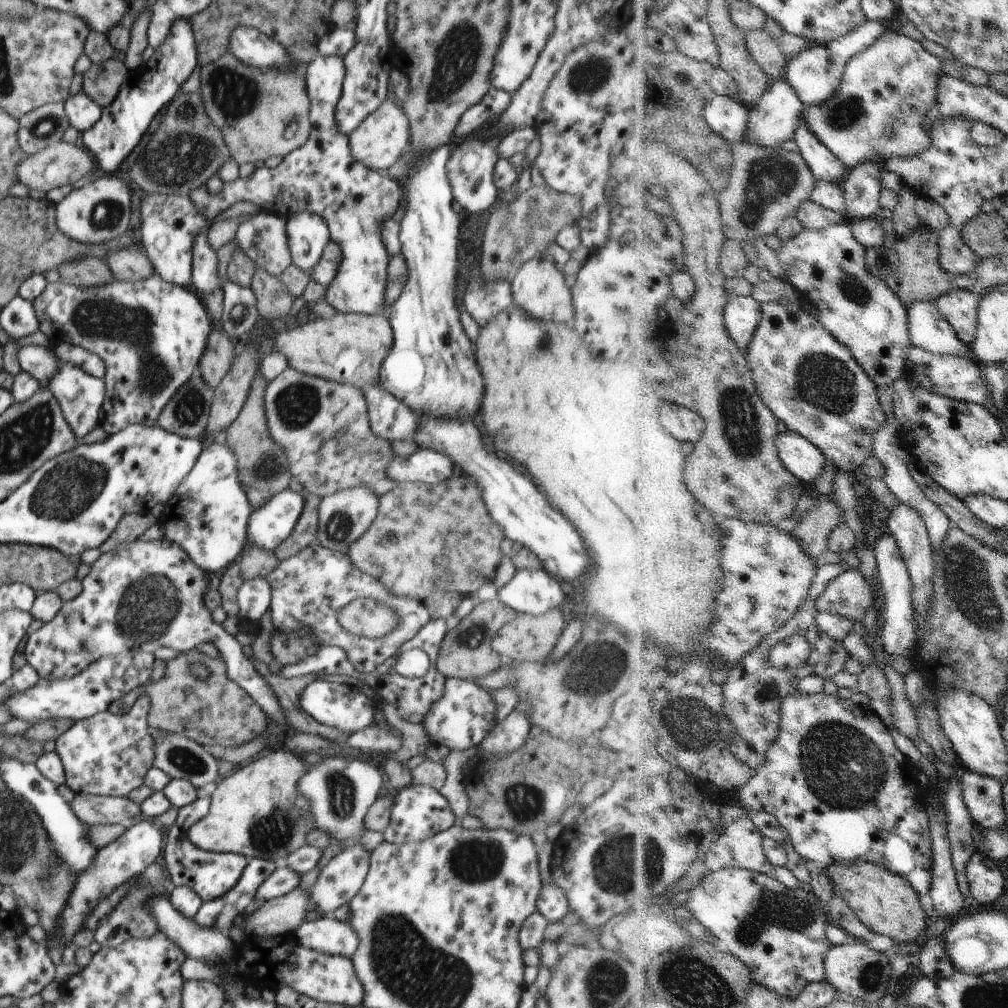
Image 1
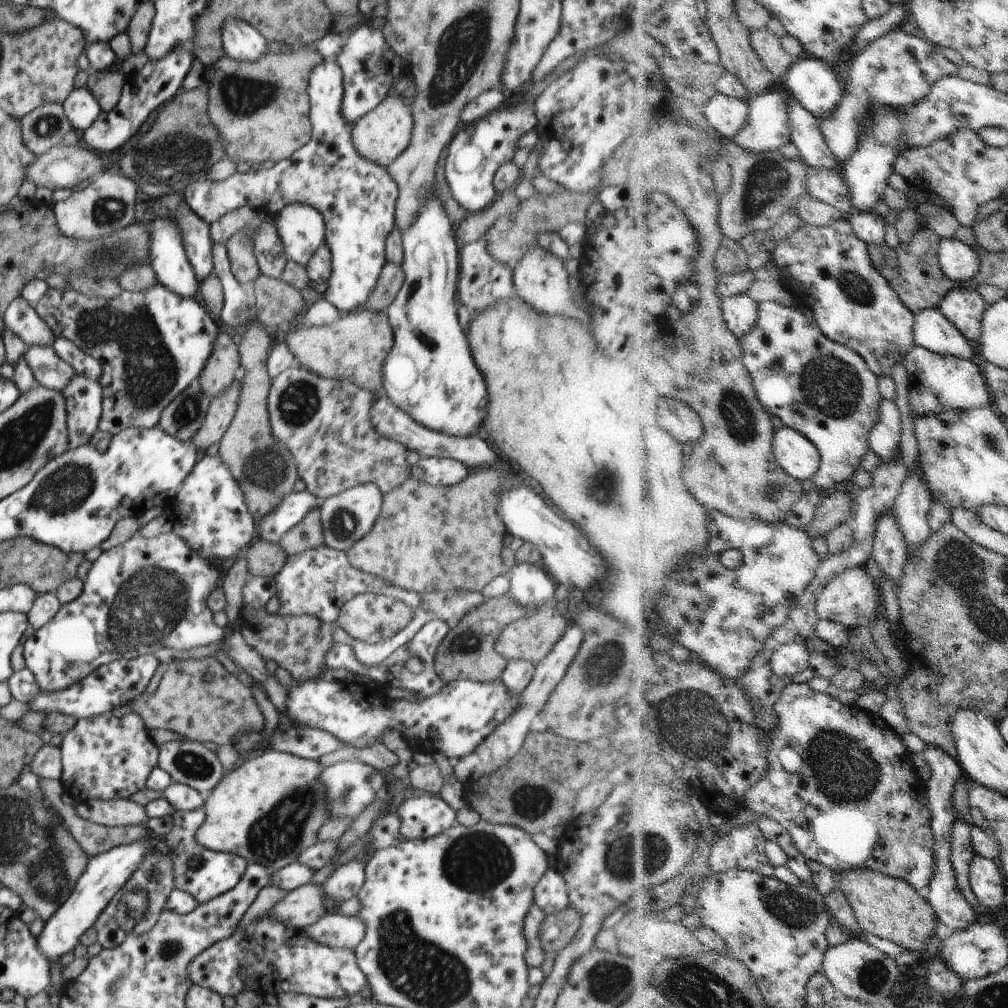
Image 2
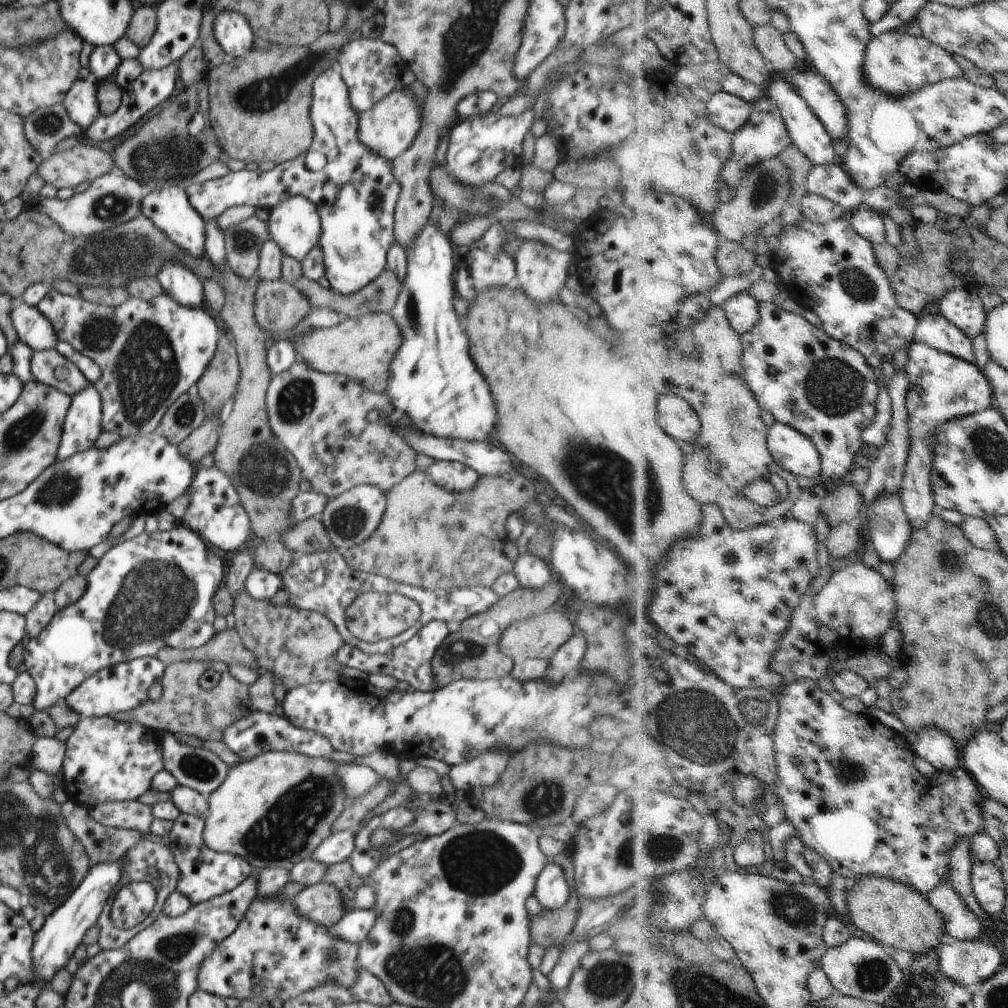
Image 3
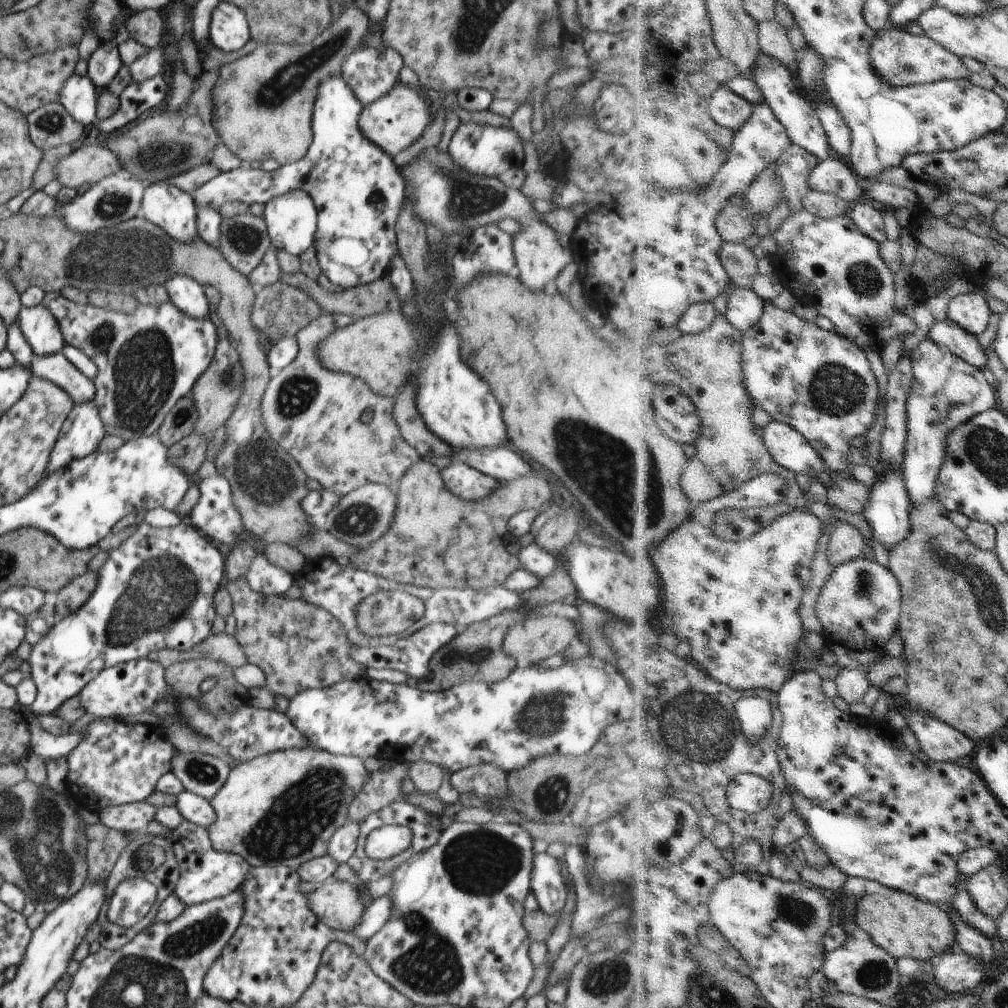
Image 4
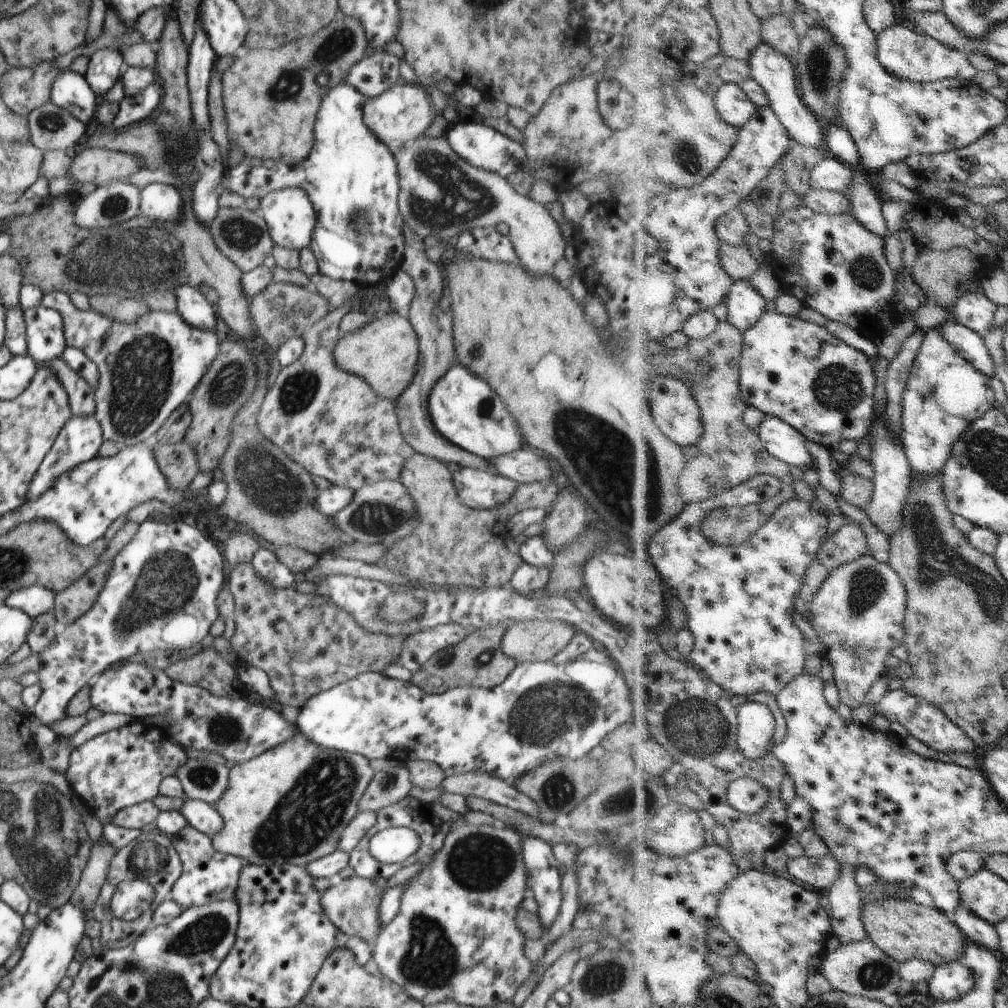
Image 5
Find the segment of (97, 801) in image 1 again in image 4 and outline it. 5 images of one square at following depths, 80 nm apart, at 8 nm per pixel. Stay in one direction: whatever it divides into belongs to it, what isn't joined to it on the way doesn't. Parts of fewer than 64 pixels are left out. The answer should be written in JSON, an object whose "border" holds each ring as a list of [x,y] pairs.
{"border":[[[146,801],[108,806],[97,811],[103,826],[131,834],[146,834],[147,827],[155,820],[157,808]]]}

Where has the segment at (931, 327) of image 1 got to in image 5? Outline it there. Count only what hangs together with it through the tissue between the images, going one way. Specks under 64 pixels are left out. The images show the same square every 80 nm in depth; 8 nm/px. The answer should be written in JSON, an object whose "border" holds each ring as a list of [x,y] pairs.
{"border":[[[957,321],[942,326],[942,334],[954,344],[958,353],[972,362],[977,370],[990,377],[998,377],[997,363],[982,334],[971,330]]]}

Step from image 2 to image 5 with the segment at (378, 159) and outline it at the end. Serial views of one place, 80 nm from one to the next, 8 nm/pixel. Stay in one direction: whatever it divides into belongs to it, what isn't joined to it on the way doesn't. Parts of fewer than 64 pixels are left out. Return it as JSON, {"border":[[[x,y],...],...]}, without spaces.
{"border":[[[402,79],[395,86],[376,98],[367,100],[363,118],[366,128],[394,155],[404,145],[416,141],[428,129],[433,120],[433,102],[429,89],[417,82],[408,83]]]}

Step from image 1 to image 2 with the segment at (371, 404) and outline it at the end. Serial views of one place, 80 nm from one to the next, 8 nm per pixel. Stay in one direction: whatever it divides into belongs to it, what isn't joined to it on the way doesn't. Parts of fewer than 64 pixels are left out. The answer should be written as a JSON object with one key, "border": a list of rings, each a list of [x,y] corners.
{"border":[[[375,392],[374,404],[370,410],[371,426],[382,436],[402,444],[406,449],[415,450],[421,456],[438,456],[443,458],[454,458],[462,462],[470,470],[480,470],[498,464],[498,450],[492,452],[492,448],[480,440],[480,438],[464,438],[446,435],[434,430],[429,430],[426,426],[418,424],[410,414],[400,410],[394,402],[388,400],[384,392]]]}

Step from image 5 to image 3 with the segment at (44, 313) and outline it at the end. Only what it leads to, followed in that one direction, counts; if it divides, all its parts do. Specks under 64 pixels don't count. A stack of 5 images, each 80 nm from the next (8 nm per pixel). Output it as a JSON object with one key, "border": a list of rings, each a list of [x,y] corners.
{"border":[[[22,297],[12,300],[10,318],[18,339],[32,351],[56,349],[60,342],[52,322],[38,310],[24,302]]]}

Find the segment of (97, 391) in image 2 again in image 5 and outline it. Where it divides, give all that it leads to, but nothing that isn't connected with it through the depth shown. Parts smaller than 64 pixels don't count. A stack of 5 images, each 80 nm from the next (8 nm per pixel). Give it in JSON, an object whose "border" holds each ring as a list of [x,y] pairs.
{"border":[[[90,414],[90,416],[72,416],[66,422],[66,425],[62,426],[62,430],[60,430],[52,448],[50,448],[49,454],[46,454],[36,476],[32,478],[32,482],[28,486],[26,500],[34,500],[34,498],[42,496],[46,490],[50,490],[50,486],[53,486],[53,481],[56,478],[61,477],[68,470],[72,470],[74,466],[78,466],[82,462],[88,462],[88,460],[97,456],[103,442],[102,426],[100,426],[100,422],[94,414]]]}

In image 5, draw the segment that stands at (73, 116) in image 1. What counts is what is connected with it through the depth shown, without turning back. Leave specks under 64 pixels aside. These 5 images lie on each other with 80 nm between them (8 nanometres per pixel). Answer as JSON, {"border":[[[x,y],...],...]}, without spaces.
{"border":[[[69,69],[54,82],[50,99],[85,126],[95,117],[99,103],[98,96],[88,85],[86,78]]]}

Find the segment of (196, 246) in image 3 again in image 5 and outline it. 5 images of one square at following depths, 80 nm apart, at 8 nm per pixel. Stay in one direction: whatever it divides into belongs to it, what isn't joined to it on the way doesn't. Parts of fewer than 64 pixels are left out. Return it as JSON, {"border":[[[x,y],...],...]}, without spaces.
{"border":[[[151,183],[141,188],[140,215],[154,222],[178,222],[182,220],[184,200],[173,186]]]}

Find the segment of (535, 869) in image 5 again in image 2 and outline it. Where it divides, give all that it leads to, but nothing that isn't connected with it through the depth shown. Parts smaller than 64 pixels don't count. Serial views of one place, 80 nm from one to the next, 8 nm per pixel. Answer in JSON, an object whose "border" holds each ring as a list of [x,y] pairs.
{"border":[[[555,867],[548,869],[540,878],[535,888],[534,903],[544,914],[562,912],[569,906],[566,882]]]}

